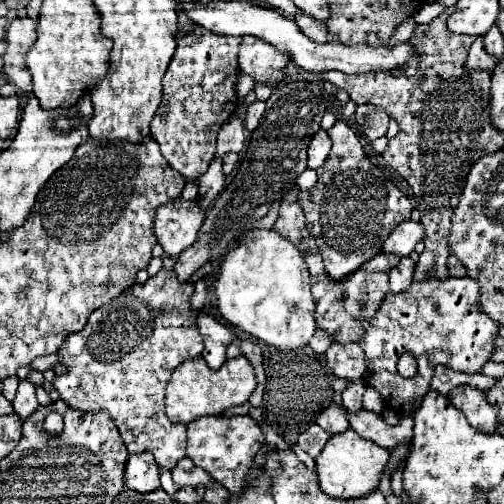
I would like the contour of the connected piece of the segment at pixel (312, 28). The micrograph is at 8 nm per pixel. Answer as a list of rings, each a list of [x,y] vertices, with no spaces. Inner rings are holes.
[[[299,12],[295,14],[295,24],[299,26],[299,30],[303,34],[307,34],[311,40],[315,42],[327,42],[329,40],[329,34],[327,34],[327,26],[321,24],[319,20],[315,20],[313,16],[307,16],[305,12]]]

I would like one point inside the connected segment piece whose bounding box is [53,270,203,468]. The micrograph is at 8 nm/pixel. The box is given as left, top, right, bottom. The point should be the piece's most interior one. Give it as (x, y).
(121, 361)

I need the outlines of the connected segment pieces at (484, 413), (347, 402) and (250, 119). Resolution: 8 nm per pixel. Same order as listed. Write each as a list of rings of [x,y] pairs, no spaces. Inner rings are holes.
[[[457,386],[449,392],[449,400],[467,416],[473,428],[483,428],[485,432],[495,432],[497,428],[497,404],[491,404],[479,388]]]
[[[355,380],[349,388],[345,388],[345,392],[343,392],[343,406],[347,408],[349,414],[357,414],[357,412],[363,410],[363,404],[361,404],[363,390],[365,390],[363,380]]]
[[[255,100],[253,104],[249,104],[249,106],[247,106],[245,128],[247,128],[247,130],[255,130],[255,126],[257,126],[257,122],[259,122],[259,118],[263,116],[263,112],[265,112],[265,102]]]

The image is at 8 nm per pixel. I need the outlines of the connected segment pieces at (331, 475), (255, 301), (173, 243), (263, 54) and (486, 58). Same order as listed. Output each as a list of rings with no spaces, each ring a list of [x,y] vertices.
[[[347,428],[345,432],[339,432],[329,438],[323,452],[317,456],[317,476],[319,476],[319,488],[335,498],[359,498],[367,492],[375,490],[381,480],[381,472],[389,460],[389,450],[377,446],[371,440],[361,438],[353,428]]]
[[[253,230],[221,264],[215,288],[217,308],[229,324],[243,332],[278,350],[295,350],[307,346],[317,330],[309,286],[309,270],[299,248],[275,230]]]
[[[175,198],[171,204],[159,206],[153,226],[155,226],[155,236],[159,244],[163,246],[165,254],[175,258],[179,256],[185,248],[189,248],[197,232],[203,224],[203,212],[199,204]]]
[[[243,36],[239,46],[239,68],[253,76],[255,82],[267,82],[277,84],[275,70],[281,70],[289,64],[289,56],[283,56],[283,52],[275,52],[269,44],[263,44],[263,40],[255,40],[253,36]]]
[[[479,36],[475,42],[473,42],[473,46],[471,46],[471,50],[469,50],[469,58],[467,58],[467,68],[469,70],[493,70],[493,66],[497,64],[497,58],[495,56],[491,56],[491,54],[487,54],[487,50],[485,50],[485,46],[483,46],[483,36]]]

